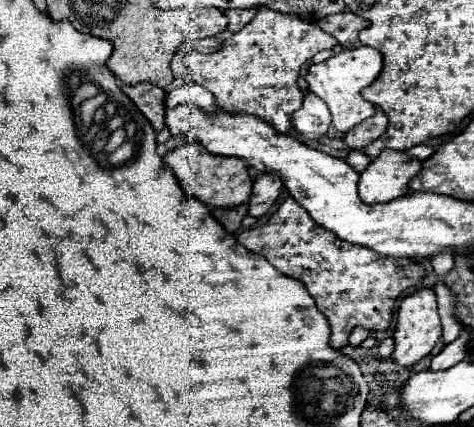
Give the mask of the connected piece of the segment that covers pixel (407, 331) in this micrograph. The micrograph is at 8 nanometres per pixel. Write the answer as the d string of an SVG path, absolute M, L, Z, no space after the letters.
M422 287L418 291L414 291L412 295L404 297L400 303L398 321L396 321L396 329L394 329L396 349L392 353L392 359L396 363L400 363L402 367L414 365L416 361L420 361L422 357L426 357L432 351L432 347L436 345L440 335L442 335L442 325L440 325L440 317L438 317L436 293L434 293L434 289Z

